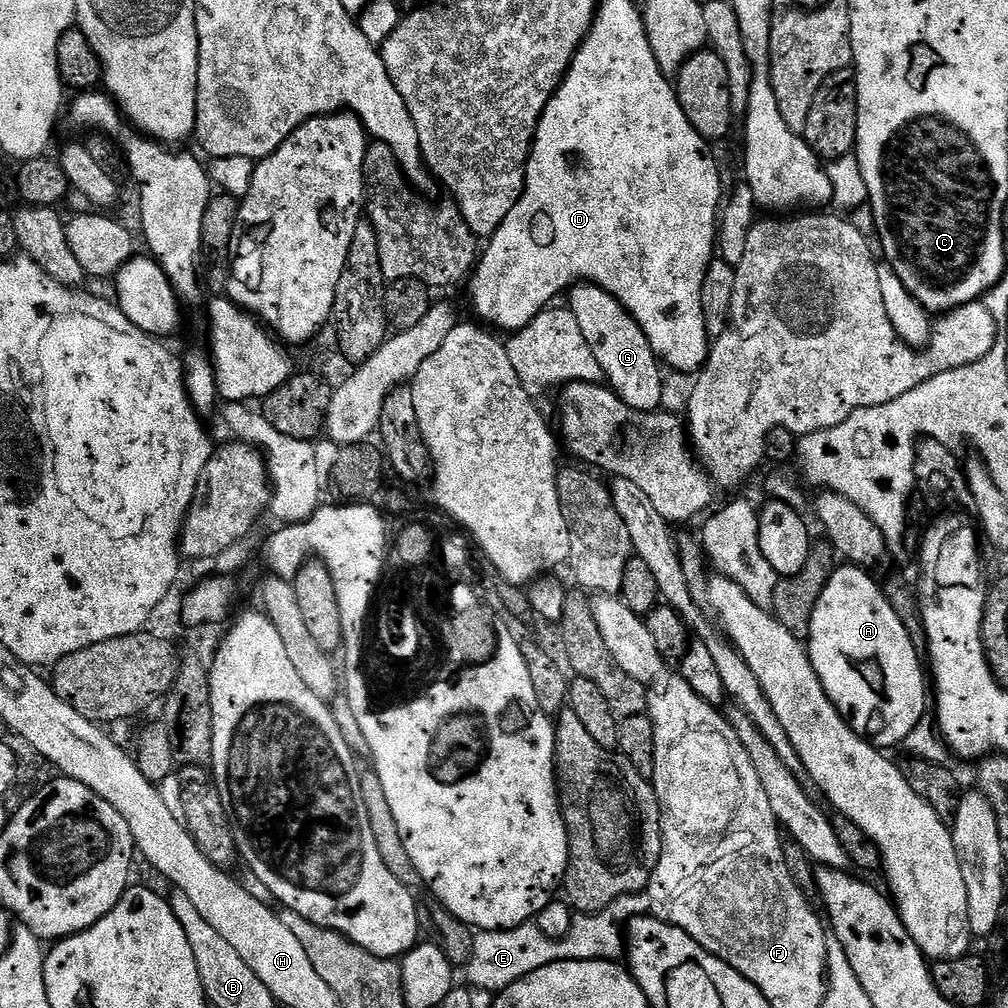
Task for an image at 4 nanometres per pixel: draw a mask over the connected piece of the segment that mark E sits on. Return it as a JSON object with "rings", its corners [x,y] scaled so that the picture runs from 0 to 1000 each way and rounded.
{"rings":[[[638,884],[621,887],[605,895],[605,899],[596,905],[572,908],[565,919],[565,927],[557,933],[542,931],[542,927],[538,927],[530,915],[501,921],[499,925],[473,924],[470,942],[462,958],[463,975],[469,981],[491,986],[514,974],[514,970],[522,970],[522,966],[530,966],[530,962],[538,962],[538,958],[546,958],[555,952],[618,953],[621,948],[623,916],[634,909],[644,908],[646,903],[643,886]]]}

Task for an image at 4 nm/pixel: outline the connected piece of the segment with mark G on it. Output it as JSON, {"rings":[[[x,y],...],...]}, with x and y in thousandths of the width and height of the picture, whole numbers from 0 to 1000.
{"rings":[[[576,280],[563,291],[562,297],[563,306],[567,309],[569,315],[573,315],[581,343],[589,347],[589,355],[593,355],[593,363],[597,363],[602,384],[629,407],[652,408],[659,397],[659,373],[655,370],[657,361],[649,351],[637,323],[633,323],[631,316],[619,307],[613,296],[592,282]]]}

